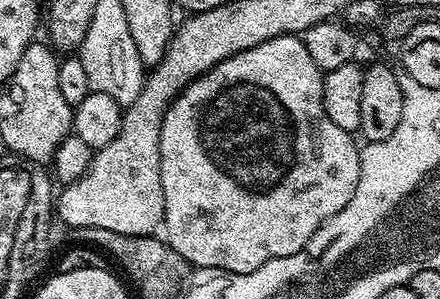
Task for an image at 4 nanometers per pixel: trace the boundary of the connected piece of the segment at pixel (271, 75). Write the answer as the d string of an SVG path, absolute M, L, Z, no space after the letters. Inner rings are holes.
M279 36L270 38L250 50L242 50L214 66L204 73L193 84L187 84L180 95L172 101L166 110L160 135L160 169L162 170L162 194L164 195L163 235L166 243L173 248L189 265L204 270L219 270L221 272L249 272L258 270L266 262L274 258L286 258L290 254L298 254L310 242L310 238L318 229L354 194L354 186L358 186L358 170L360 169L360 148L355 144L353 133L342 130L330 122L322 102L322 86L324 73L314 66L314 58L306 50L300 36Z

